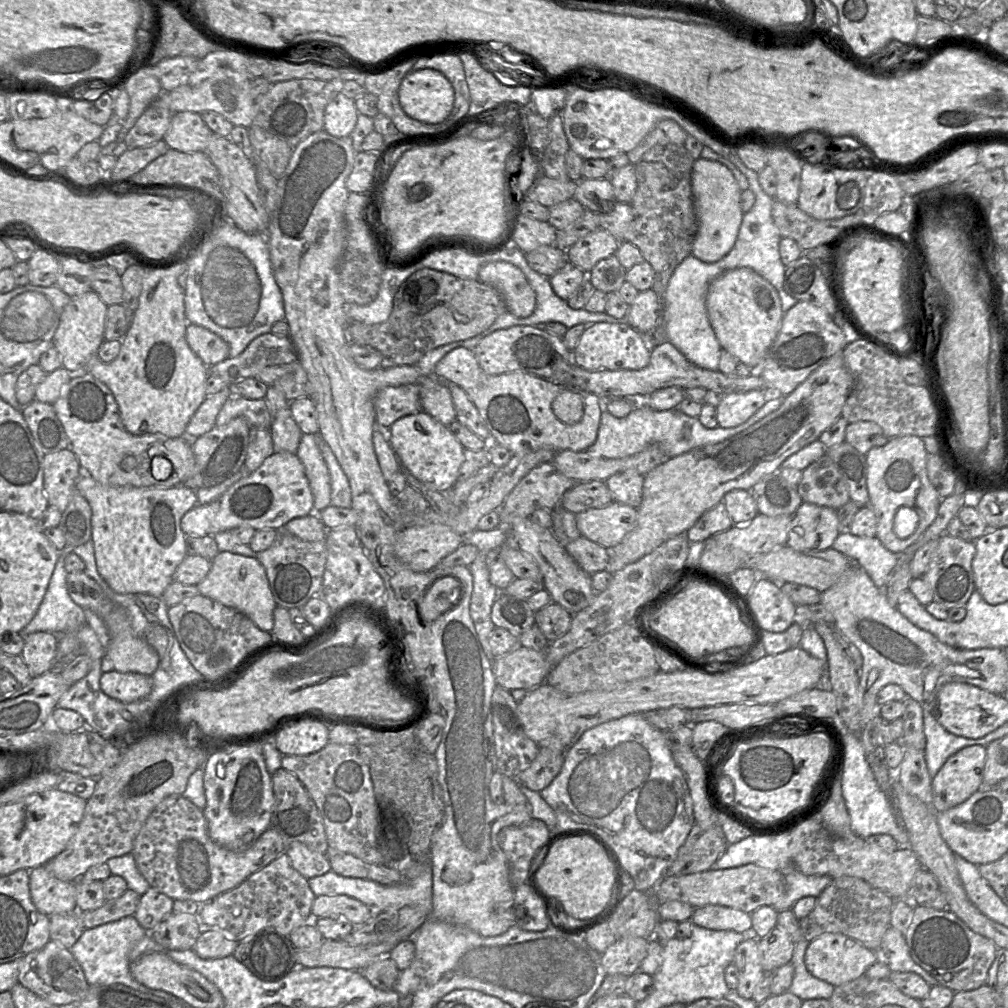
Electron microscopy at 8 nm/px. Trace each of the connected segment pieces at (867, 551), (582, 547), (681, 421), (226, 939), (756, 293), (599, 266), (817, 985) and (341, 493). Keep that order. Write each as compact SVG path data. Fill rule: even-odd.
M841 531L832 548L861 566L881 589L887 585L889 575L898 563L898 555L886 549L877 537L859 537Z
M585 537L570 540L565 550L588 575L603 571L607 567L609 550Z
M776 397L766 401L747 421L732 428L721 428L719 426L713 429L705 428L697 417L687 416L678 409L657 411L646 405L635 405L627 416L617 418L605 408L602 408L597 438L586 451L596 457L618 459L634 455L650 444L658 443L663 452L669 458L673 458L698 447L723 442L746 430L777 410L782 404L782 398Z
M203 929L192 949L203 959L217 959L232 955L237 943L220 929Z
M735 268L712 281L706 310L720 346L752 371L758 370L779 332L784 314L776 289L754 270Z
M613 254L598 261L587 274L594 289L604 293L616 292L625 280L626 269Z
M802 939L795 943L793 956L790 963L794 968L792 984L788 992L796 995L801 1000L830 999L834 986L814 977L804 964L804 955L809 941Z
M319 439L319 448L327 465L331 483L331 505L341 508L351 507L351 490L349 481L331 448Z

